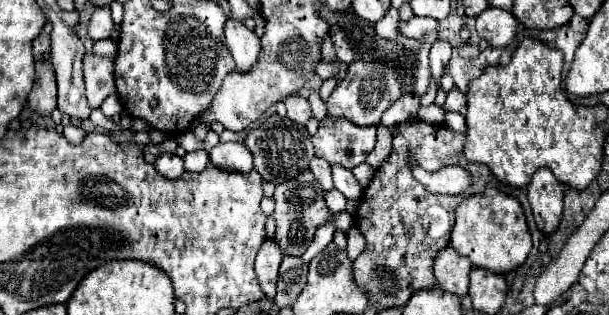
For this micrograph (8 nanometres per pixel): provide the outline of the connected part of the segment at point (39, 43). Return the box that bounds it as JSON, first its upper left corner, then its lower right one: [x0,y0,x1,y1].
[27,34,57,116]

